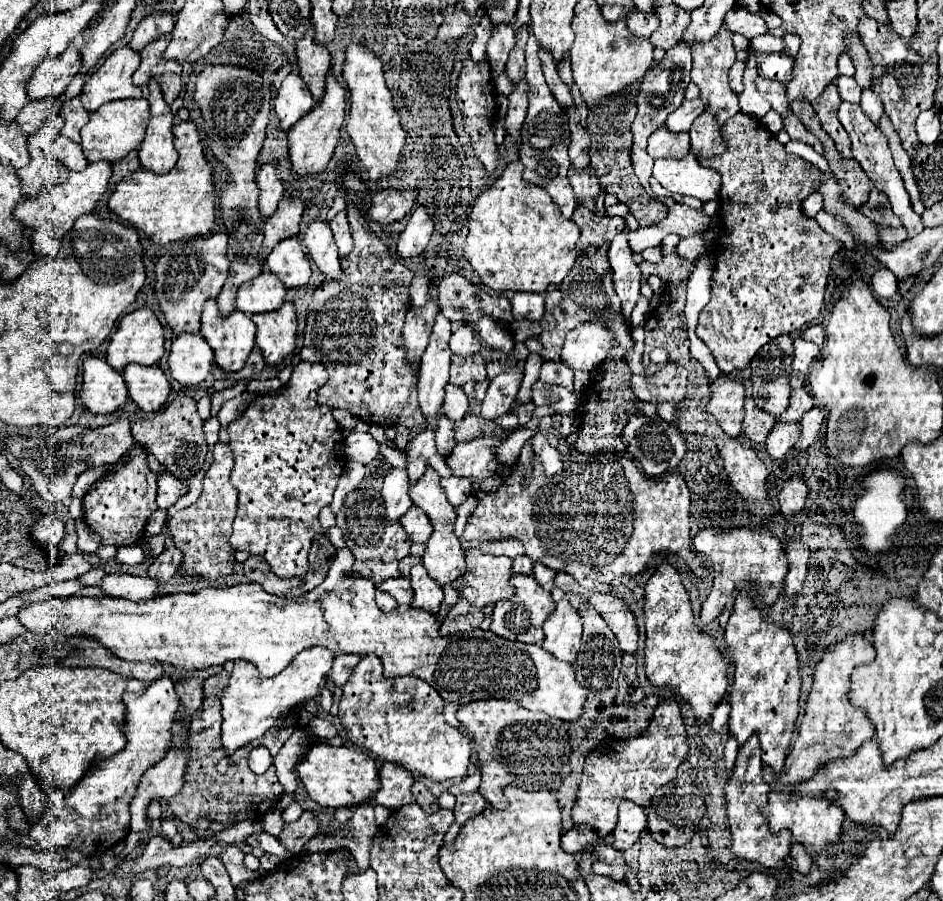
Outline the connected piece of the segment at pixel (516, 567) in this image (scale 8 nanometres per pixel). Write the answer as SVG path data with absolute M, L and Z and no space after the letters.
M527 555L517 557L517 559L513 561L513 571L515 571L515 573L521 573L521 575L529 575L529 573L533 571L533 561L531 561Z

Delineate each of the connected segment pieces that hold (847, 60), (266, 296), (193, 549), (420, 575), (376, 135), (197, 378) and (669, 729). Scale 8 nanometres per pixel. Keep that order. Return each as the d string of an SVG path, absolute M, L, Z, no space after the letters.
M843 52L838 59L838 70L840 75L852 77L855 73L855 67L850 56Z
M263 271L259 277L243 283L237 291L235 307L247 315L275 311L285 301L285 285L277 275Z
M215 443L213 463L203 477L203 493L191 507L177 511L167 519L169 537L183 551L181 573L183 575L203 575L207 579L219 579L233 573L233 549L229 547L231 523L237 511L237 489L229 483L229 473L233 469L233 449L227 443Z
M423 565L411 567L411 585L413 585L413 601L411 607L425 609L429 613L437 613L439 603L443 599L443 589L435 579L431 579Z
M357 43L349 45L345 55L347 59L343 67L343 77L351 91L351 109L345 129L353 139L357 155L369 173L369 179L379 181L381 177L393 175L397 171L397 163L405 145L405 131L399 123L399 115L393 109L391 93L383 79L381 61L369 49Z
M179 333L173 339L169 353L169 371L171 377L181 383L181 387L193 387L207 379L211 365L211 347L201 333Z
M665 699L657 705L649 727L639 737L629 739L627 743L603 743L585 757L583 777L573 807L573 823L591 825L604 838L617 823L619 799L629 799L641 807L647 807L655 795L655 789L675 777L675 771L687 751L687 731L679 705L671 699Z

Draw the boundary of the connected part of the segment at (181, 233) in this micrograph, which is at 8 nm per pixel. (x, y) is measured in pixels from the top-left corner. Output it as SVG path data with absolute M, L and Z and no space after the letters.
M193 121L175 123L173 135L175 149L179 153L177 165L165 175L137 169L117 183L109 199L109 209L121 221L143 231L157 245L180 241L186 243L197 235L207 235L215 221L215 201L213 195L209 195L215 191L213 171L203 157L203 145L197 127Z

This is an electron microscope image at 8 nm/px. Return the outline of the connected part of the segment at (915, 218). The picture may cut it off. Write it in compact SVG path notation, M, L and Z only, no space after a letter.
M847 101L841 103L841 107L839 107L839 121L841 121L841 125L845 127L845 131L847 131L849 137L851 137L853 159L857 159L857 161L861 163L863 171L865 171L867 177L873 181L873 185L875 185L879 191L887 193L887 197L889 197L889 201L891 201L891 207L893 207L895 215L899 215L899 219L903 221L903 225L907 227L909 237L921 233L921 231L923 231L923 221L921 221L921 217L919 217L919 215L913 211L913 207L911 207L909 193L905 191L903 179L901 179L899 171L897 171L895 165L893 165L893 157L891 157L891 151L889 151L889 145L887 145L885 135L879 131L879 127L875 127L875 125L871 123L871 119L863 113L861 105L855 105L855 103L847 103Z

